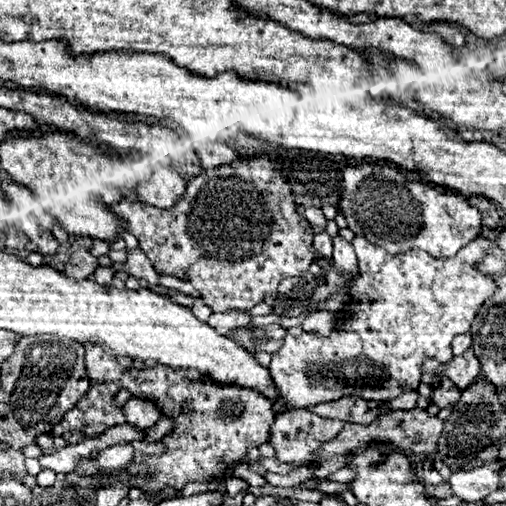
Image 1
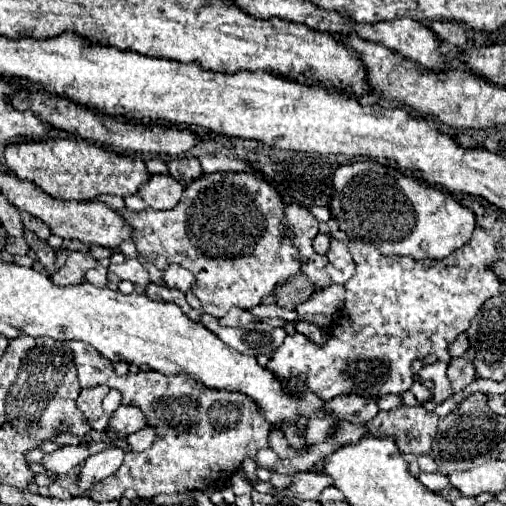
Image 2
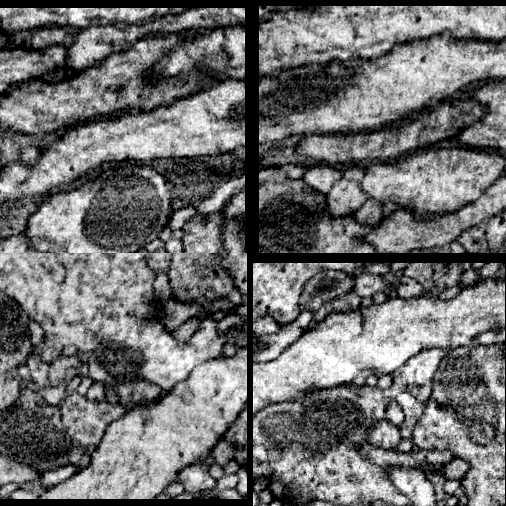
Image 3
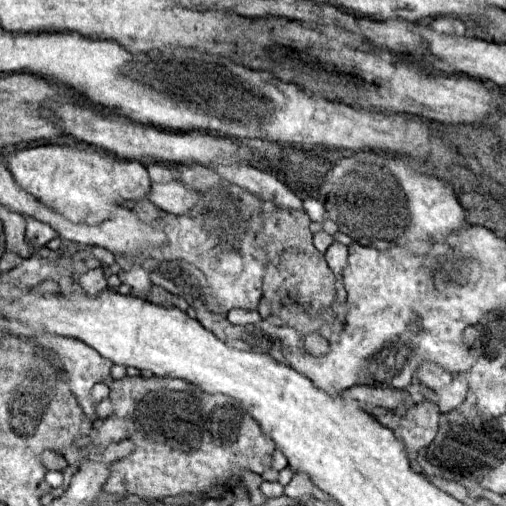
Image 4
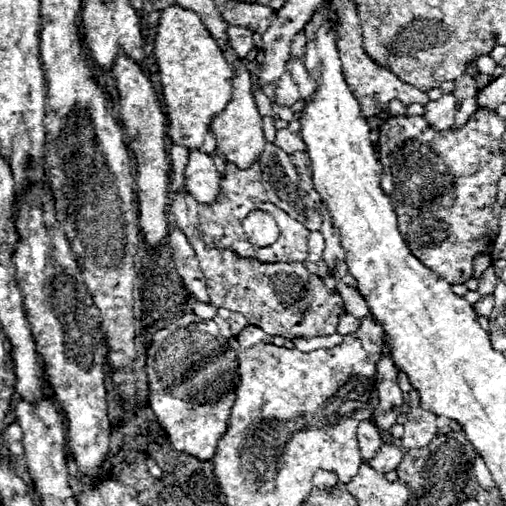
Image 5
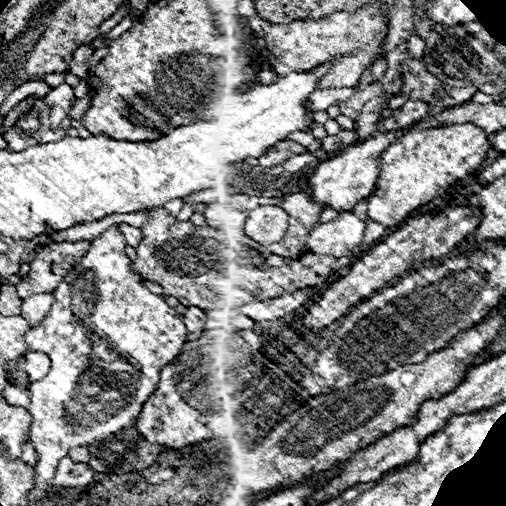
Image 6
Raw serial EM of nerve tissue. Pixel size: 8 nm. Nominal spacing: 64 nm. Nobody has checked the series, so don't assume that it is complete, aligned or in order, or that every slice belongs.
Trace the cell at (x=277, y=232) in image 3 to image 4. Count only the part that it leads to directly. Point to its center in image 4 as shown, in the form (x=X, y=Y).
(x=219, y=224)

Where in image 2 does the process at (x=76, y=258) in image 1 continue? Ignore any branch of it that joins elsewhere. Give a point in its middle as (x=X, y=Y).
(x=81, y=262)

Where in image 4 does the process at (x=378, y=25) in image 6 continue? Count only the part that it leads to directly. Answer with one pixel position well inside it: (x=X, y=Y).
(x=84, y=368)

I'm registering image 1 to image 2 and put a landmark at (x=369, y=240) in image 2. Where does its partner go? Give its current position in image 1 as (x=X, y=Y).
(x=374, y=238)

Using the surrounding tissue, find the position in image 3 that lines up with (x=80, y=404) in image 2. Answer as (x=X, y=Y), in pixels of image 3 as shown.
(x=424, y=413)

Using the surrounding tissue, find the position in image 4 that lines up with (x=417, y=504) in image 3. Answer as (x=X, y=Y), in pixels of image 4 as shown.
(x=87, y=495)

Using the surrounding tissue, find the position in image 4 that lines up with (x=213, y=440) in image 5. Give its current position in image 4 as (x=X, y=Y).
(x=442, y=223)

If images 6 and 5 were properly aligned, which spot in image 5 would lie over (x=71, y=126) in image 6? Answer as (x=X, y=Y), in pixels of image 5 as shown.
(x=473, y=294)

